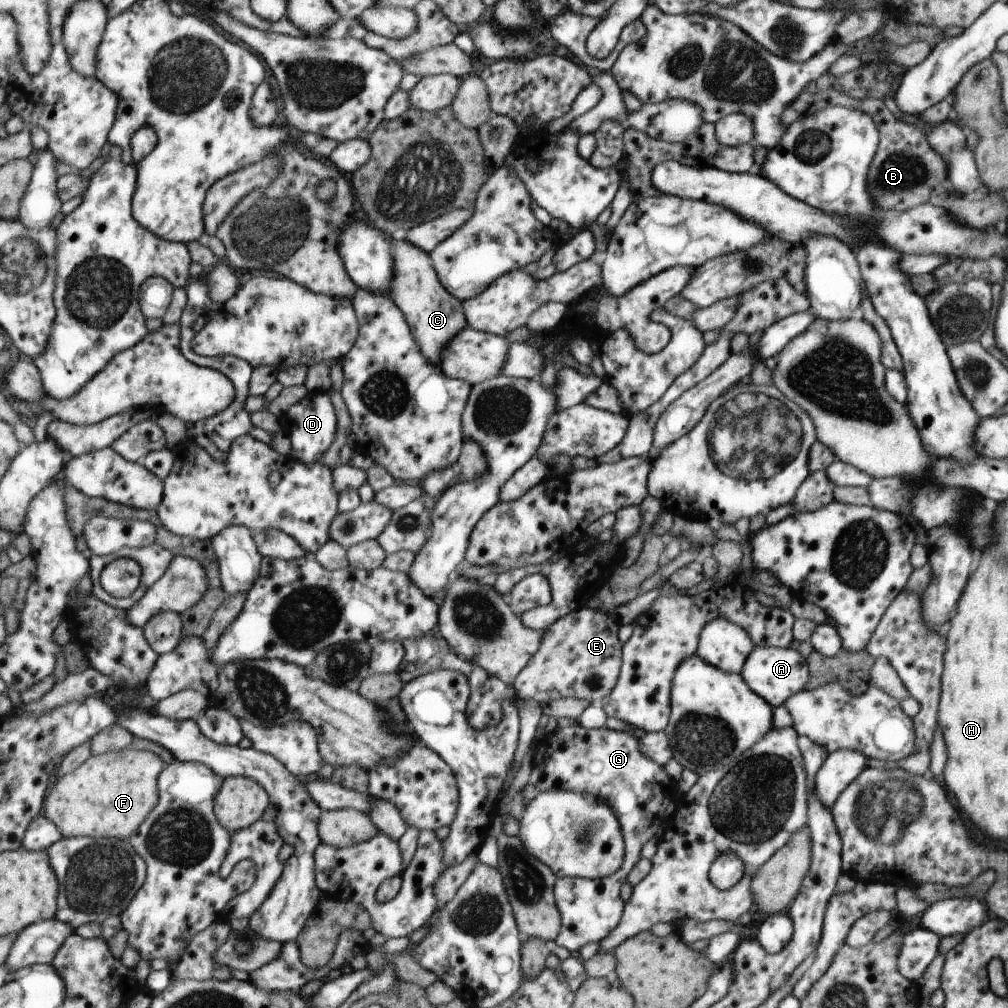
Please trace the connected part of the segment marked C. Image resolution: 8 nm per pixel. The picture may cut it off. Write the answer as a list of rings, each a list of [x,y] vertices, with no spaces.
[[[400,234],[392,236],[392,257],[395,263],[394,272],[399,272],[397,294],[391,294],[391,300],[401,306],[401,314],[408,322],[412,334],[417,334],[417,344],[420,352],[429,358],[429,362],[437,365],[441,362],[439,354],[445,344],[454,338],[465,326],[464,312],[461,312],[459,302],[444,289],[432,266],[431,255],[421,248],[405,242]]]

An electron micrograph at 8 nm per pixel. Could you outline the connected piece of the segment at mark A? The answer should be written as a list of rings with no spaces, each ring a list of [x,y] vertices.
[[[756,646],[745,658],[745,664],[740,675],[748,683],[748,686],[756,691],[762,699],[765,699],[765,702],[768,702],[772,708],[783,705],[793,694],[807,689],[808,684],[805,660],[793,650],[793,647],[759,648]]]

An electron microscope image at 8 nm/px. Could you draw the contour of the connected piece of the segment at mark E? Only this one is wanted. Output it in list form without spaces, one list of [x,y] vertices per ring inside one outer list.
[[[581,607],[570,610],[569,614],[543,629],[539,648],[511,684],[516,696],[519,699],[534,700],[541,706],[560,698],[579,698],[579,700],[589,700],[590,704],[605,698],[615,686],[620,668],[622,642],[617,640],[617,624],[613,620],[613,615]]]

